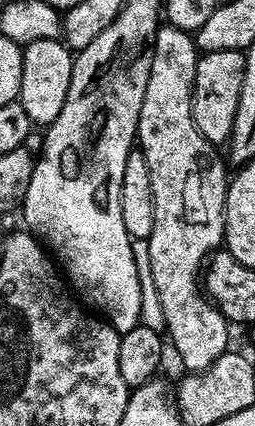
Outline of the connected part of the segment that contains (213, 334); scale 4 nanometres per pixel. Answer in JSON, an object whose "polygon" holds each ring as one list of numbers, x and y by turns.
{"polygon":[[170,25,160,26,155,35,149,85,145,85,145,101,141,101,137,147,149,165,149,181,153,185,153,233,146,239,149,245,149,265,153,268,153,285,157,289,158,310,165,317,165,335,169,347,179,354,183,371,204,371,229,350,232,328,227,318,215,308,201,286,205,264,224,242,223,206,227,204,229,171,223,168,216,144,205,141,193,121,191,98,193,81,200,52,188,32]]}

